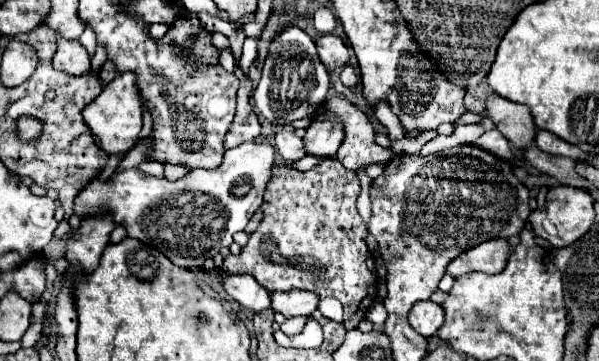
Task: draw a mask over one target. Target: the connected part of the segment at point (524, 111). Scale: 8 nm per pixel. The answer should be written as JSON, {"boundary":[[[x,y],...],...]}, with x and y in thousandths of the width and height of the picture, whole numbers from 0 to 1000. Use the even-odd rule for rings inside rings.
{"boundary":[[[821,258],[811,274],[811,307],[815,324],[825,335],[828,357],[865,413],[875,413],[888,402],[895,346],[888,335],[888,319],[878,291],[865,291],[858,280],[848,280],[828,258]]]}

